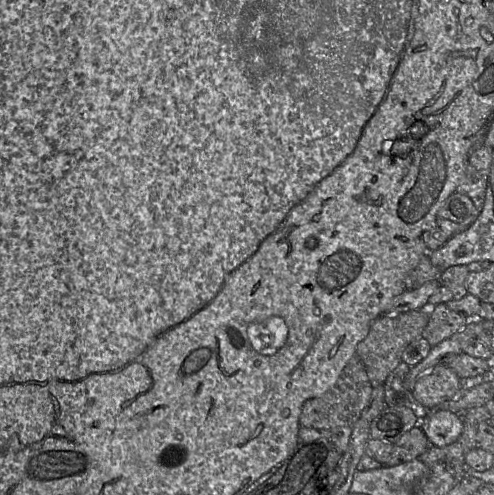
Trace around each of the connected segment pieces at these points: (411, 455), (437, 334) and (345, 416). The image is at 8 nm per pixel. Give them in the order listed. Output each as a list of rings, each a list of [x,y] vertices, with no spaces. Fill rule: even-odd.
[[[419,425],[405,433],[395,444],[389,460],[384,466],[396,466],[419,457],[431,446]]]
[[[438,304],[429,308],[429,321],[422,337],[433,347],[462,330],[468,321],[465,316],[448,309],[445,304]]]
[[[356,355],[346,365],[336,384],[323,395],[307,400],[299,418],[300,426],[306,428],[331,430],[342,426],[351,426],[359,420],[362,410],[372,395],[372,385],[365,366]]]

